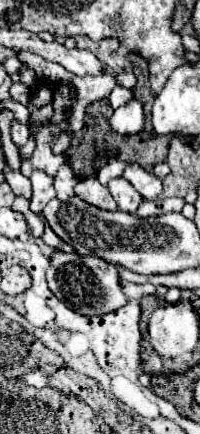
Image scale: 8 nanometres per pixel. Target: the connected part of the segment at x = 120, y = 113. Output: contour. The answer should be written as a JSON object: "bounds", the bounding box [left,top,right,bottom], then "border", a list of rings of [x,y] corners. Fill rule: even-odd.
{"bounds":[108,100,144,136],"border":[[[130,100],[124,106],[116,108],[114,114],[108,120],[110,128],[122,136],[132,136],[142,132],[144,128],[144,112],[142,112],[142,104],[138,100]]]}

